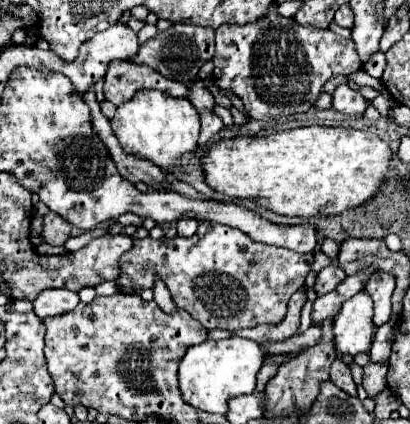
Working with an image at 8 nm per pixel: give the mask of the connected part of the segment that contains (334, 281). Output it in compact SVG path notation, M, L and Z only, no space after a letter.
M337 263L325 267L325 269L317 275L317 281L315 281L315 291L317 291L317 295L331 293L343 279L345 279L345 273L343 273L343 269L341 269Z

